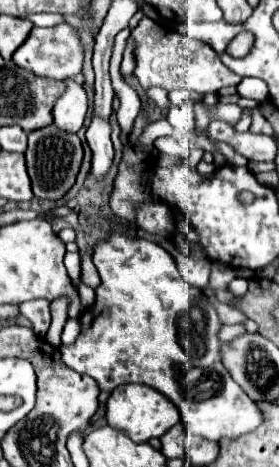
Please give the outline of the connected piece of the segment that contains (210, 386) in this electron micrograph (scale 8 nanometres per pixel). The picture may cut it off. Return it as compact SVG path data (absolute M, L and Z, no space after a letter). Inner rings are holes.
M115 232L107 240L99 240L95 244L93 264L97 266L101 276L101 284L95 290L97 300L79 316L79 320L83 322L79 338L71 346L59 348L61 360L67 362L71 370L91 376L101 392L111 392L119 384L129 382L139 382L159 390L179 408L183 424L187 428L195 426L199 436L207 440L219 442L221 438L237 438L239 434L255 430L255 426L259 426L261 422L259 408L231 378L219 358L221 342L217 340L217 332L221 328L221 322L215 314L215 308L207 302L199 288L187 284L181 278L171 254L155 242L129 238L121 232ZM131 367L141 367L137 370L137 378L131 376Z

